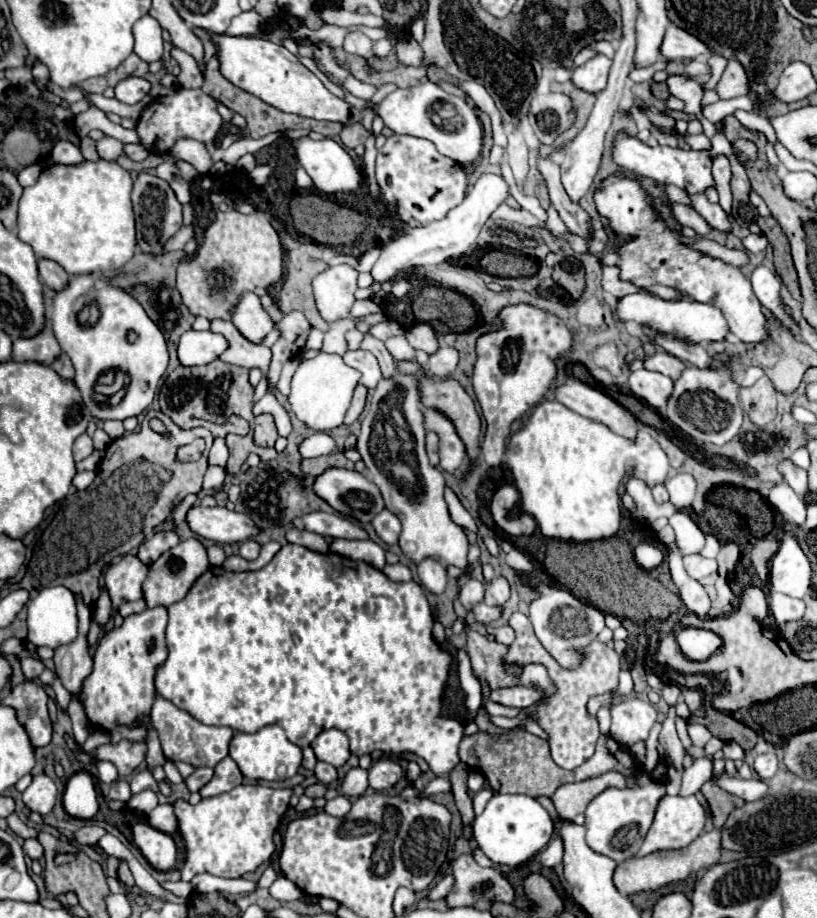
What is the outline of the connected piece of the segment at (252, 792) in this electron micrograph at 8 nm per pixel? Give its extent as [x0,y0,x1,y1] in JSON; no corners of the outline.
[173,784,291,882]

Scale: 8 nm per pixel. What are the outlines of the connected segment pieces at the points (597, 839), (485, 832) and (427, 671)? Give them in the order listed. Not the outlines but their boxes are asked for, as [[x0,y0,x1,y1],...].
[[585,782,665,862],[473,794,553,866],[155,544,463,778]]

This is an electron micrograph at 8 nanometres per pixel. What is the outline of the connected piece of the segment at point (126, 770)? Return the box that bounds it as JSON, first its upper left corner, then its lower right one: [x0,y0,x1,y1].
[95,740,147,778]

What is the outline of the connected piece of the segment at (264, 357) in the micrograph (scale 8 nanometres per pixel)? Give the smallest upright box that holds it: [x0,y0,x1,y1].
[211,320,271,372]

